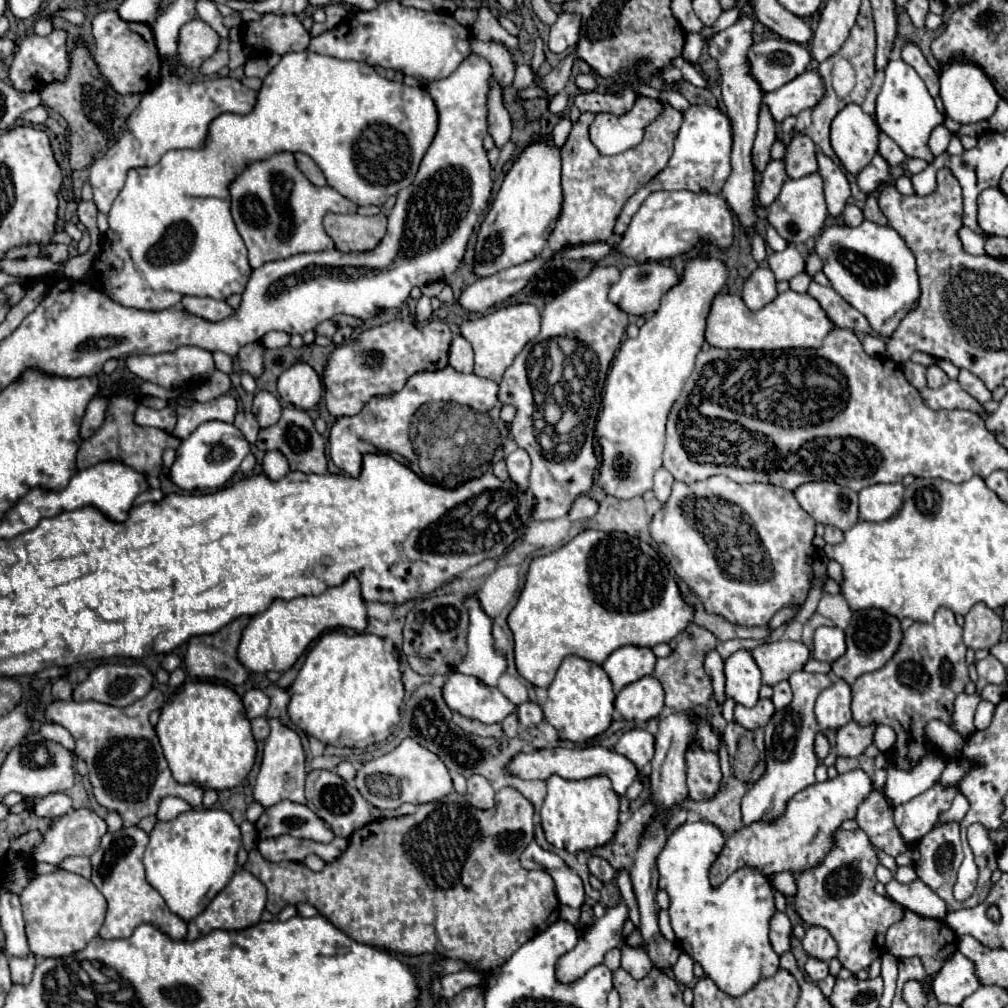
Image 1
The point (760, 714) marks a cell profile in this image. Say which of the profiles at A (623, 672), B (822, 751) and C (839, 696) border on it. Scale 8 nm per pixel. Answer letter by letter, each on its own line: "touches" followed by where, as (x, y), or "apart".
A: apart
B: apart
C: apart

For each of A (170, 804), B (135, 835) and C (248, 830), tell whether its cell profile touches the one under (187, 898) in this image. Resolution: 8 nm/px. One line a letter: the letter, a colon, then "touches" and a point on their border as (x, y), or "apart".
A: touches (176, 816)
B: touches (154, 887)
C: touches (240, 832)

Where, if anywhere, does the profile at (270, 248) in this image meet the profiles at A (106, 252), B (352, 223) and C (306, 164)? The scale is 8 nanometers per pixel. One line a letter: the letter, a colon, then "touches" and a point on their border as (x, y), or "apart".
A: touches (230, 201)
B: touches (324, 226)
C: touches (305, 175)

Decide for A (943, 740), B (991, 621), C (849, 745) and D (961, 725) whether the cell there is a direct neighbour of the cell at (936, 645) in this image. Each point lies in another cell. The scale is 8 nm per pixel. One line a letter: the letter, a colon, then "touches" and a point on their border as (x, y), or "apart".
A: touches (926, 732)
B: touches (962, 638)
C: touches (862, 725)
D: touches (953, 707)

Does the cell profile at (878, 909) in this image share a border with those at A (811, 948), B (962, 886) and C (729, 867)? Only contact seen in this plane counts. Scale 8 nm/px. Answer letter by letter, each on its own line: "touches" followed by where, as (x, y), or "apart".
A: touches (830, 935)
B: apart
C: touches (824, 856)

